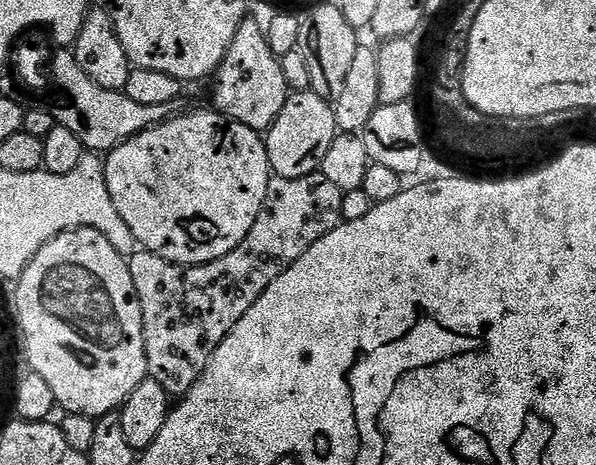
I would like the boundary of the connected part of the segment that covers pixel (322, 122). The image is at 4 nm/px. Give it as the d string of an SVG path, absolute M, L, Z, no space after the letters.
M314 91L292 92L286 106L282 106L282 114L268 127L266 143L268 161L275 175L282 178L302 178L319 169L322 158L326 158L326 150L330 150L330 142L338 135L336 126L336 110L329 101L323 100Z

